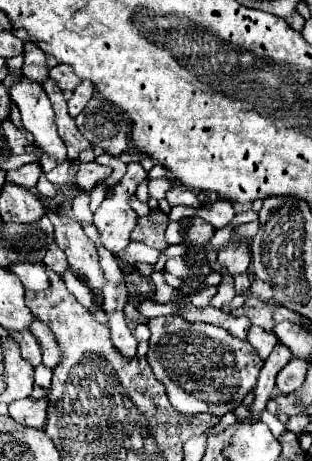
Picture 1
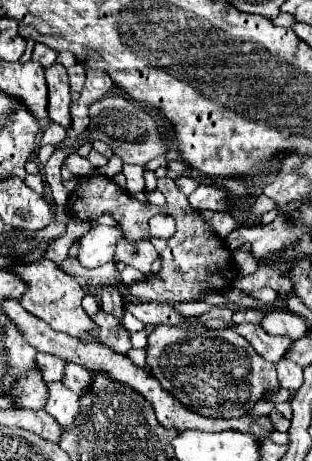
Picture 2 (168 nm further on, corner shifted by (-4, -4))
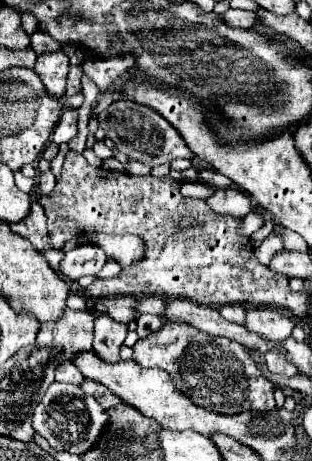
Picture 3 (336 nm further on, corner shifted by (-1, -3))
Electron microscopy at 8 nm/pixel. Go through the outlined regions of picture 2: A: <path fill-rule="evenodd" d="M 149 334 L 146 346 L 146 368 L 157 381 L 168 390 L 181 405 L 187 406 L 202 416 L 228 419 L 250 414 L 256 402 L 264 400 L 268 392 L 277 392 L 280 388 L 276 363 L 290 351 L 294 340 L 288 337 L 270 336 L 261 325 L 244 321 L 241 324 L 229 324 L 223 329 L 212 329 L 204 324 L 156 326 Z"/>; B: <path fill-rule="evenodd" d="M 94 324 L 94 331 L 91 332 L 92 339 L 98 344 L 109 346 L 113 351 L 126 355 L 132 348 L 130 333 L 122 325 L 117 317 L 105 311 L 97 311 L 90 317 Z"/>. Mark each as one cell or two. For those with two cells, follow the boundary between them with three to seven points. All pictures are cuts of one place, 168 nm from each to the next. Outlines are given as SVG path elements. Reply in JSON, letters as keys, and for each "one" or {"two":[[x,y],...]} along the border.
{"A":{"two":[[225,328],[236,331],[260,355],[275,363]]},"B":"one"}

